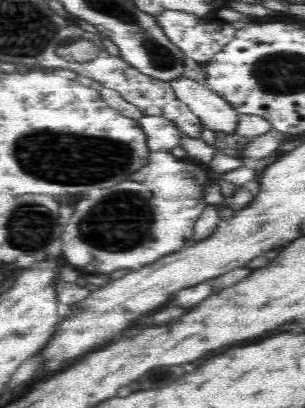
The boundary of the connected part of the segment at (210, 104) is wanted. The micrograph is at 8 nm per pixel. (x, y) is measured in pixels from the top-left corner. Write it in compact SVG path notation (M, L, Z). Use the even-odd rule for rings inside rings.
M181 76L172 79L170 84L177 97L189 106L207 129L234 135L239 113L220 95L213 93L206 83Z

